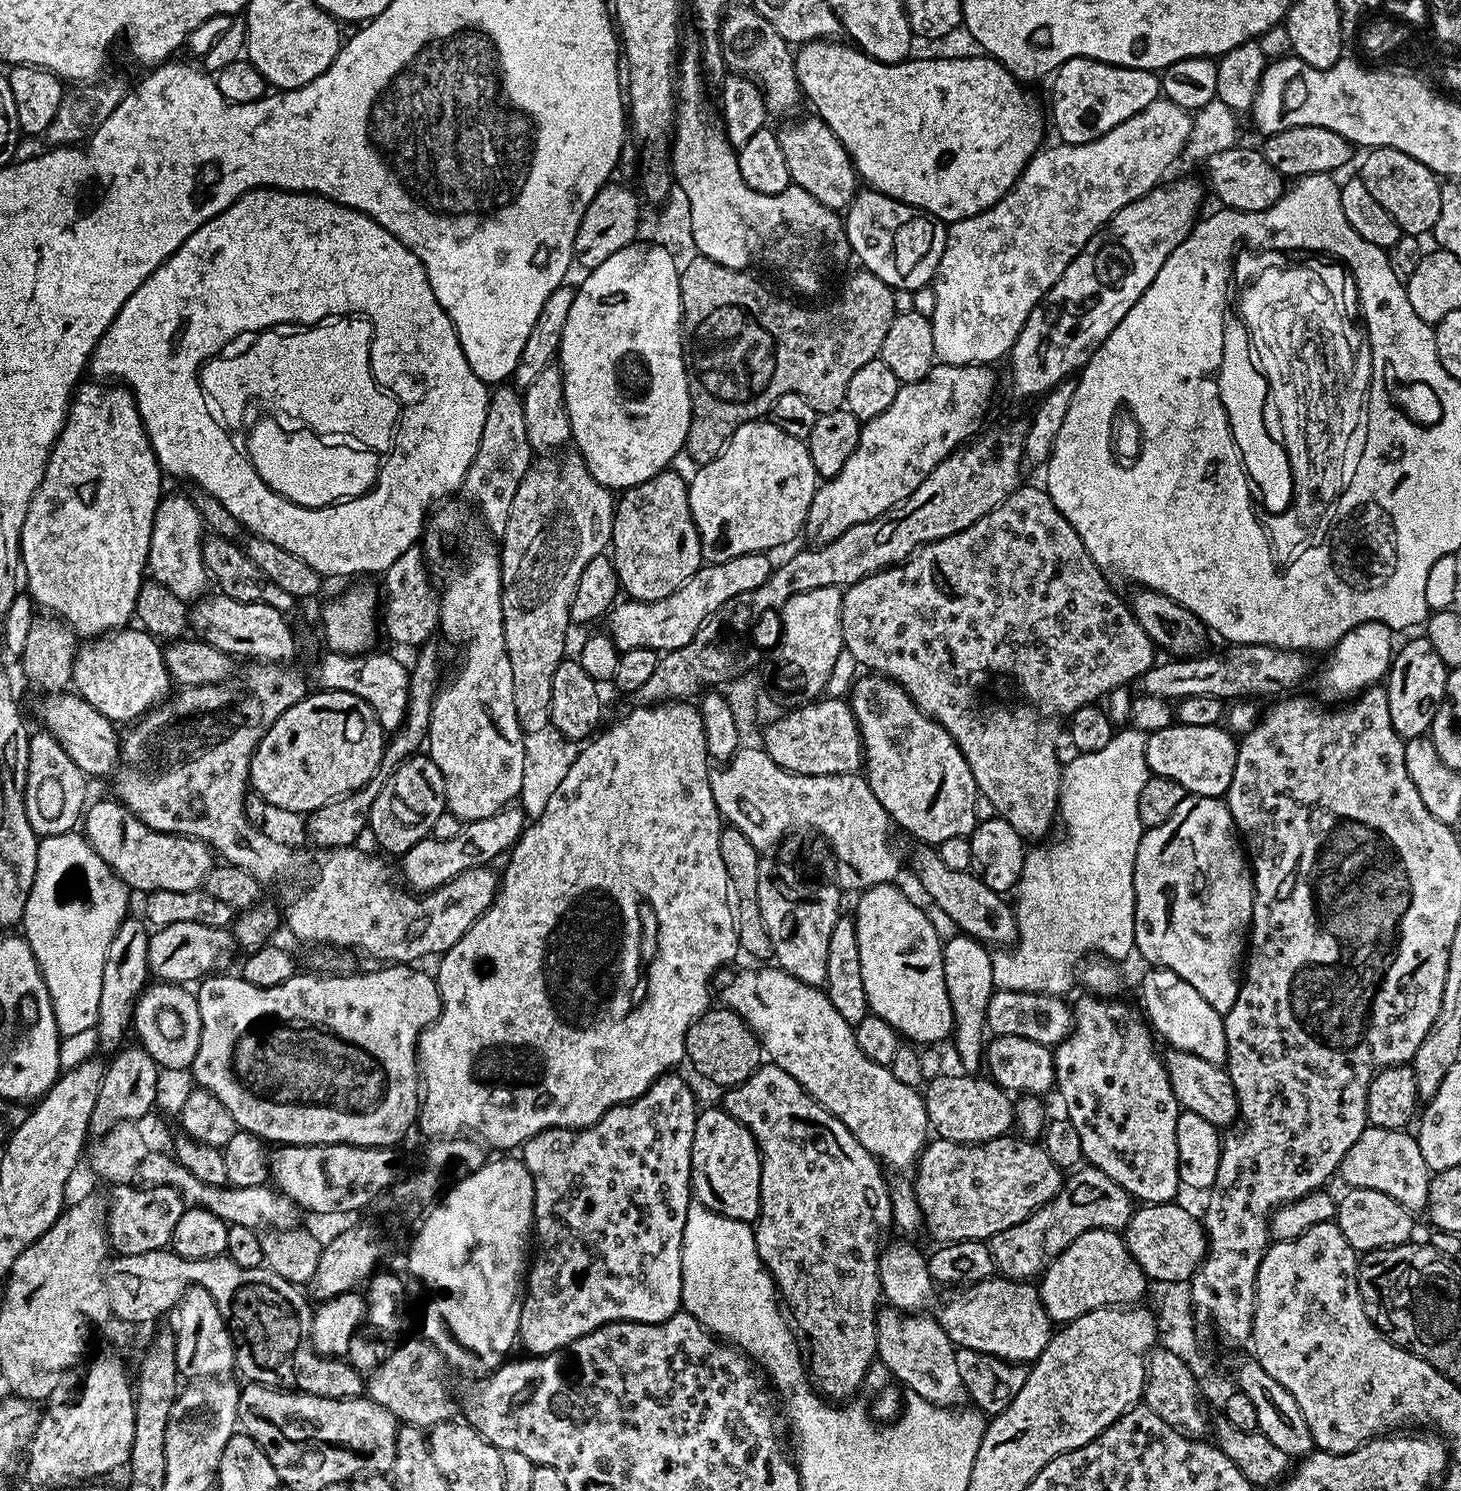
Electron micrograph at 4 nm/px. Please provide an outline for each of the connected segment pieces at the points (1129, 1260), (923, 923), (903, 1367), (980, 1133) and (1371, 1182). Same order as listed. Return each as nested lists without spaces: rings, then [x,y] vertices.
[[[1095,1228],[1082,1234],[1082,1238],[1074,1238],[1074,1242],[1070,1242],[1070,1246],[1066,1250],[1062,1250],[1062,1254],[1058,1254],[1056,1261],[1042,1273],[1038,1287],[1049,1320],[1063,1326],[1069,1320],[1078,1318],[1090,1310],[1113,1306],[1132,1306],[1143,1301],[1140,1299],[1149,1291],[1150,1281],[1144,1275],[1142,1266],[1138,1266],[1138,1262],[1130,1254],[1124,1237],[1119,1231],[1110,1228]]]
[[[895,883],[879,884],[873,888],[868,888],[865,892],[859,893],[856,904],[856,913],[854,919],[856,922],[856,933],[858,934],[858,958],[862,958],[862,986],[866,986],[866,998],[868,999],[868,1011],[873,1016],[882,1018],[886,1022],[890,1022],[890,1026],[894,1026],[894,1030],[900,1033],[905,1041],[911,1042],[916,1046],[936,1046],[939,1040],[944,1040],[953,1035],[954,1021],[952,1019],[952,1007],[950,1006],[950,998],[946,994],[946,978],[942,970],[942,958],[944,957],[944,946],[940,939],[940,935],[934,930],[934,926],[930,922],[927,911],[923,907],[919,908],[914,901],[908,900],[908,896],[902,889],[896,888]]]
[[[891,1306],[881,1307],[876,1313],[876,1355],[879,1363],[889,1373],[892,1371],[905,1389],[909,1388],[911,1395],[926,1398],[926,1402],[940,1408],[955,1408],[968,1400],[968,1391],[958,1374],[957,1347],[946,1330],[942,1330],[939,1319],[930,1317],[900,1312]]]
[[[938,1074],[933,1080],[927,1081],[926,1087],[922,1092],[931,1131],[939,1139],[958,1142],[959,1144],[985,1144],[999,1136],[1007,1136],[1013,1131],[1013,1097],[1005,1092],[1004,1089],[998,1087],[993,1080],[985,1078],[980,1074],[959,1074],[960,1076],[944,1075]]]
[[[1373,1126],[1358,1134],[1358,1142],[1346,1150],[1338,1169],[1339,1179],[1344,1179],[1348,1188],[1382,1190],[1382,1194],[1390,1194],[1394,1202],[1413,1214],[1423,1213],[1427,1209],[1428,1187],[1433,1175],[1432,1169],[1426,1166],[1426,1158],[1422,1158],[1422,1150],[1411,1131]]]

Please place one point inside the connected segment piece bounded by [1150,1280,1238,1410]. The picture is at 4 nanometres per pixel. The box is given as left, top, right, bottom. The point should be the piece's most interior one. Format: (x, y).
(1175, 1310)

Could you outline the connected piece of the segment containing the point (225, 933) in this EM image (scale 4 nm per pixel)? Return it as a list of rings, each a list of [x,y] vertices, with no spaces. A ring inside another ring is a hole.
[[[172,922],[170,926],[155,929],[148,937],[148,971],[157,981],[188,986],[191,980],[207,977],[215,969],[212,967],[233,948],[234,937],[228,928],[211,928],[202,922]]]

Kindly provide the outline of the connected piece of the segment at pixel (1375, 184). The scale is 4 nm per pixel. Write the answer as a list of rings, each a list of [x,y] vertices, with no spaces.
[[[1374,148],[1367,153],[1358,172],[1358,178],[1366,182],[1366,190],[1374,194],[1374,199],[1398,222],[1401,233],[1423,237],[1424,232],[1431,233],[1438,222],[1438,214],[1442,210],[1442,198],[1440,190],[1441,181],[1435,172],[1432,172],[1418,158],[1410,158],[1402,150],[1393,148]]]

